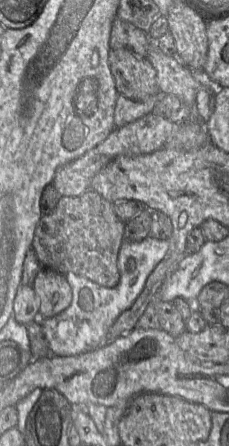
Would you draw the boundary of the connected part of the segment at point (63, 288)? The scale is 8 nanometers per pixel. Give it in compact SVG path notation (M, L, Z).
M43 268L32 286L39 300L40 320L61 313L71 304L72 288L64 274Z

